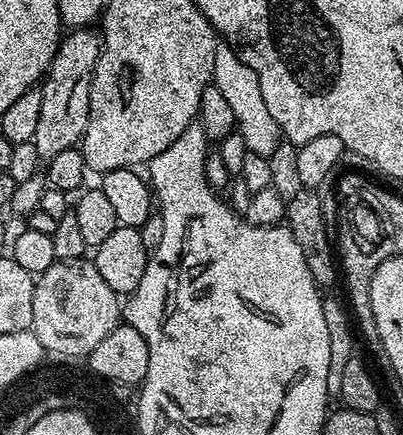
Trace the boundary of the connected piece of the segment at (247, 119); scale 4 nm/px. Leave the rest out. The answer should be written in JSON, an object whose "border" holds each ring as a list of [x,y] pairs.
{"border":[[[220,41],[217,45],[212,83],[227,98],[228,105],[236,116],[236,129],[245,143],[244,147],[256,155],[269,158],[283,140],[282,130],[273,120],[272,113],[264,102],[263,94],[260,92],[260,79],[248,65],[245,65],[237,51],[225,41]]]}

